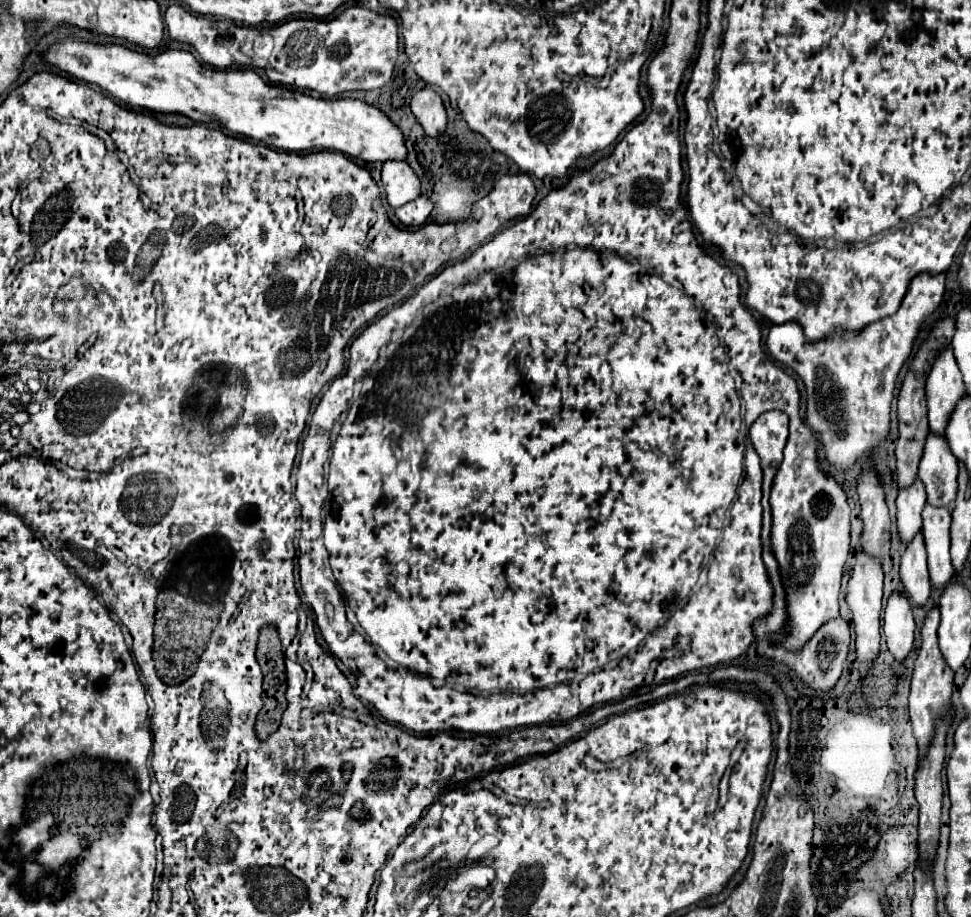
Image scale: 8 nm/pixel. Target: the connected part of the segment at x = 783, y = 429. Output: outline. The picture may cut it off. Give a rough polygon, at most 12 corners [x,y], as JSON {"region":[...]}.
{"region":[[763,413],[749,437],[761,457],[763,491],[769,493],[783,461],[789,417]]}

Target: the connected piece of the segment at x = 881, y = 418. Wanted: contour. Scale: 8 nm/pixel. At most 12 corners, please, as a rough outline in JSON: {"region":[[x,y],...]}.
{"region":[[945,275],[901,307],[809,343],[773,325],[769,353],[807,387],[829,463],[865,461],[889,433],[897,373]]}

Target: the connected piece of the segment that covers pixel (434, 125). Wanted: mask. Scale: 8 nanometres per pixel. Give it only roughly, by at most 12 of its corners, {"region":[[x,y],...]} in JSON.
{"region":[[433,89],[417,91],[409,107],[429,137],[445,131],[447,113]]}

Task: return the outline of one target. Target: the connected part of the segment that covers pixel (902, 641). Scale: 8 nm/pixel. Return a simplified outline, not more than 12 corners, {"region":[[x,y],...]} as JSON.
{"region":[[903,593],[887,599],[883,629],[895,661],[913,649],[913,605]]}

